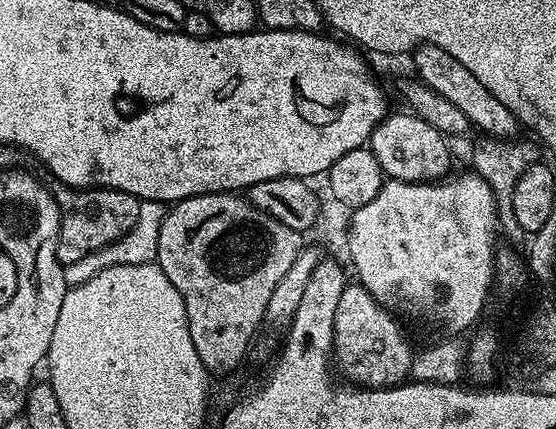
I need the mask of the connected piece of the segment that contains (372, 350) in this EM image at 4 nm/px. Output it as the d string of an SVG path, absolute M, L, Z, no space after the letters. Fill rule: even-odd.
M348 281L347 287L341 292L341 300L337 300L337 312L333 312L333 348L331 349L334 365L339 365L340 372L347 377L344 379L350 380L356 386L368 386L371 390L380 390L386 386L398 386L408 379L411 372L413 349L411 350L411 342L407 339L407 334L403 331L403 326L399 322L402 321L392 314L390 310L386 310L365 287L359 285L358 281Z

